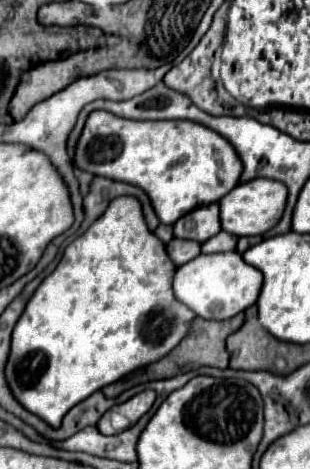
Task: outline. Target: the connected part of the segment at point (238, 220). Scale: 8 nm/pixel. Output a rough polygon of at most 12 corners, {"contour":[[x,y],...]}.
{"contour":[[239,183],[221,201],[221,227],[263,235],[283,217],[287,187]]}

